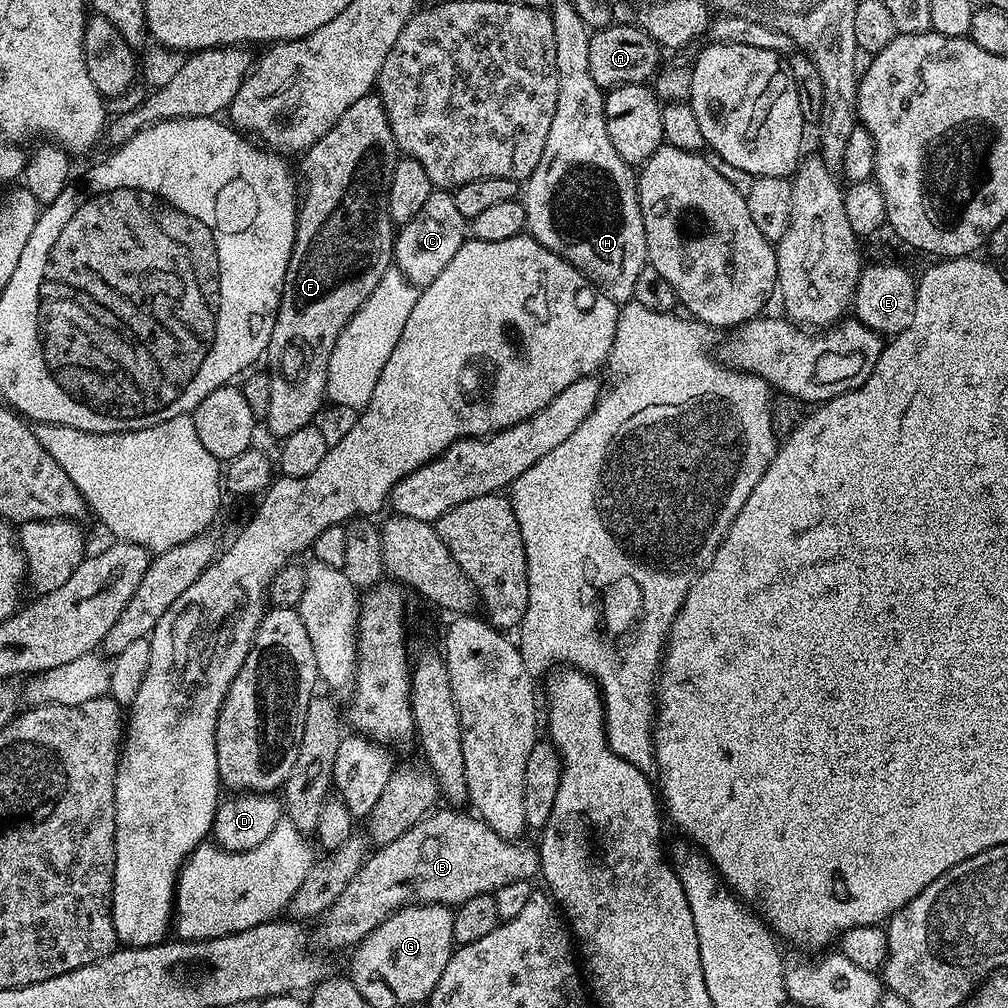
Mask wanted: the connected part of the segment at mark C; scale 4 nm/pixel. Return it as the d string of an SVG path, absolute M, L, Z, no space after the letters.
M434 190L422 210L410 218L410 222L399 225L394 236L394 264L417 290L422 290L450 266L450 258L458 254L470 232L469 221L458 214L458 206L454 206L452 192Z

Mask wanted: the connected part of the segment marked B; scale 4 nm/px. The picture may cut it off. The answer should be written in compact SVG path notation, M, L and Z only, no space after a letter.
M444 806L428 813L413 828L406 830L402 838L394 838L394 842L379 845L367 857L361 869L347 883L345 890L330 906L316 925L316 940L324 948L348 948L360 943L380 925L391 912L397 912L405 904L413 901L421 904L442 904L455 906L462 902L470 902L470 898L495 894L502 886L510 886L510 882L532 880L540 871L540 853L525 842L507 840L498 835L485 820L475 814L467 816L464 810L455 810Z

